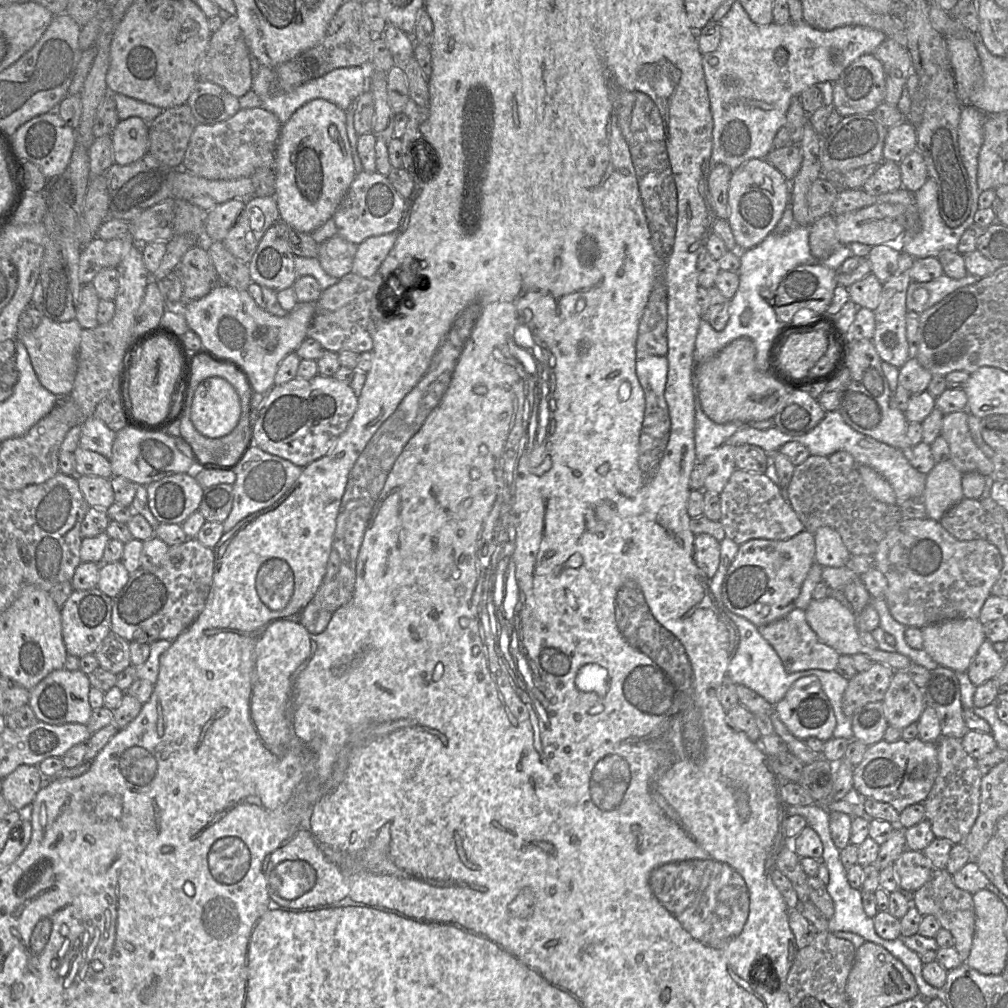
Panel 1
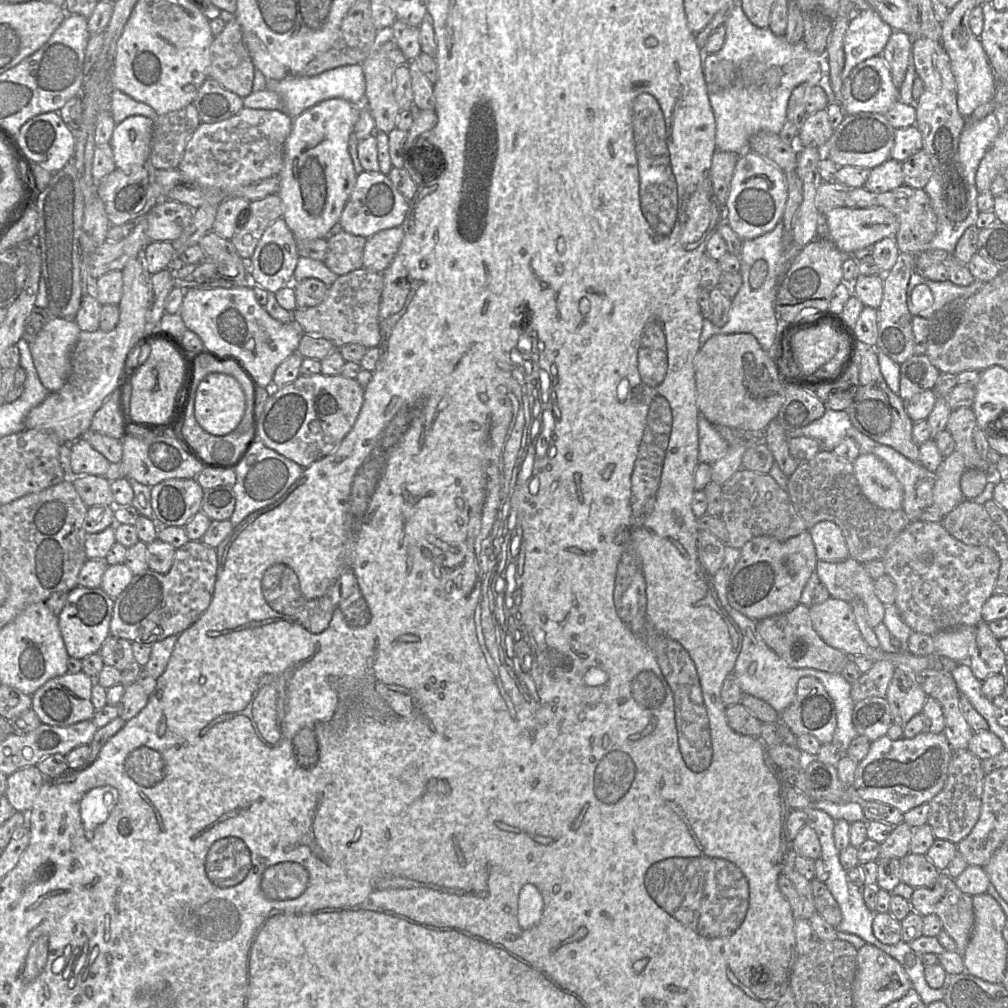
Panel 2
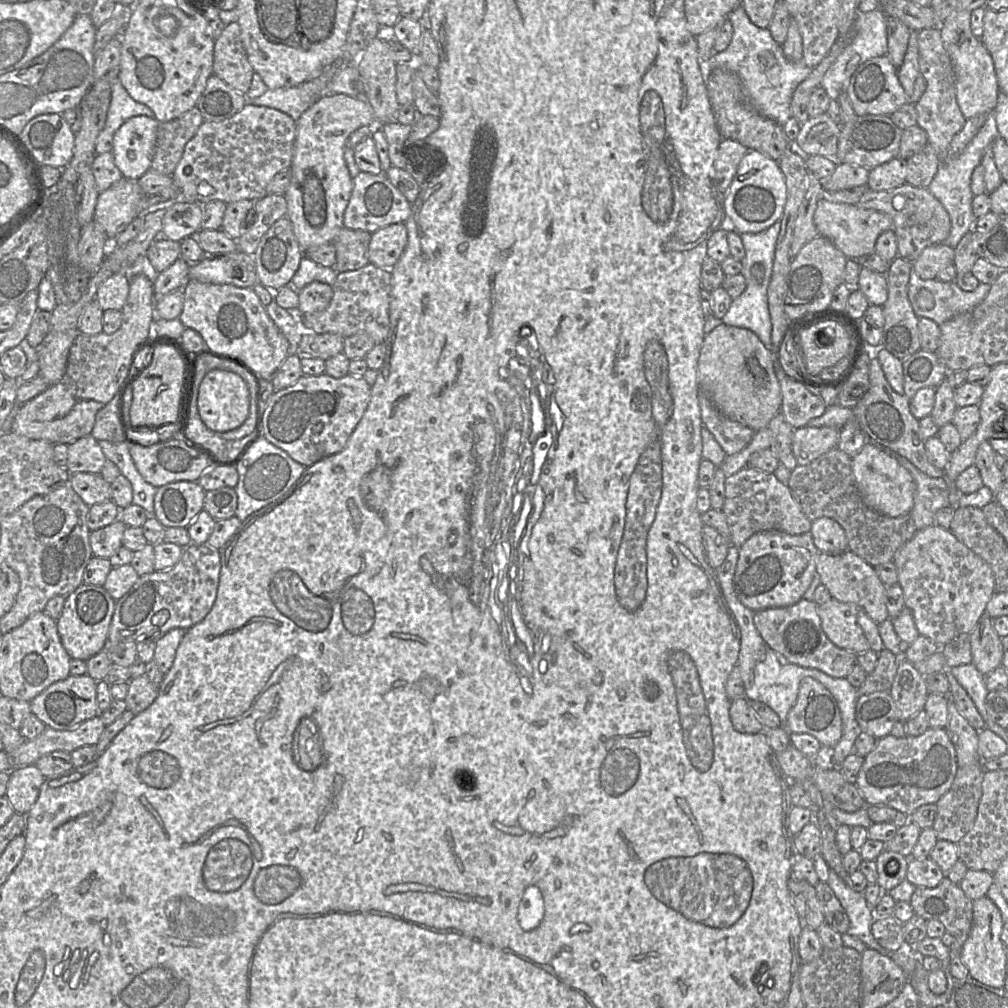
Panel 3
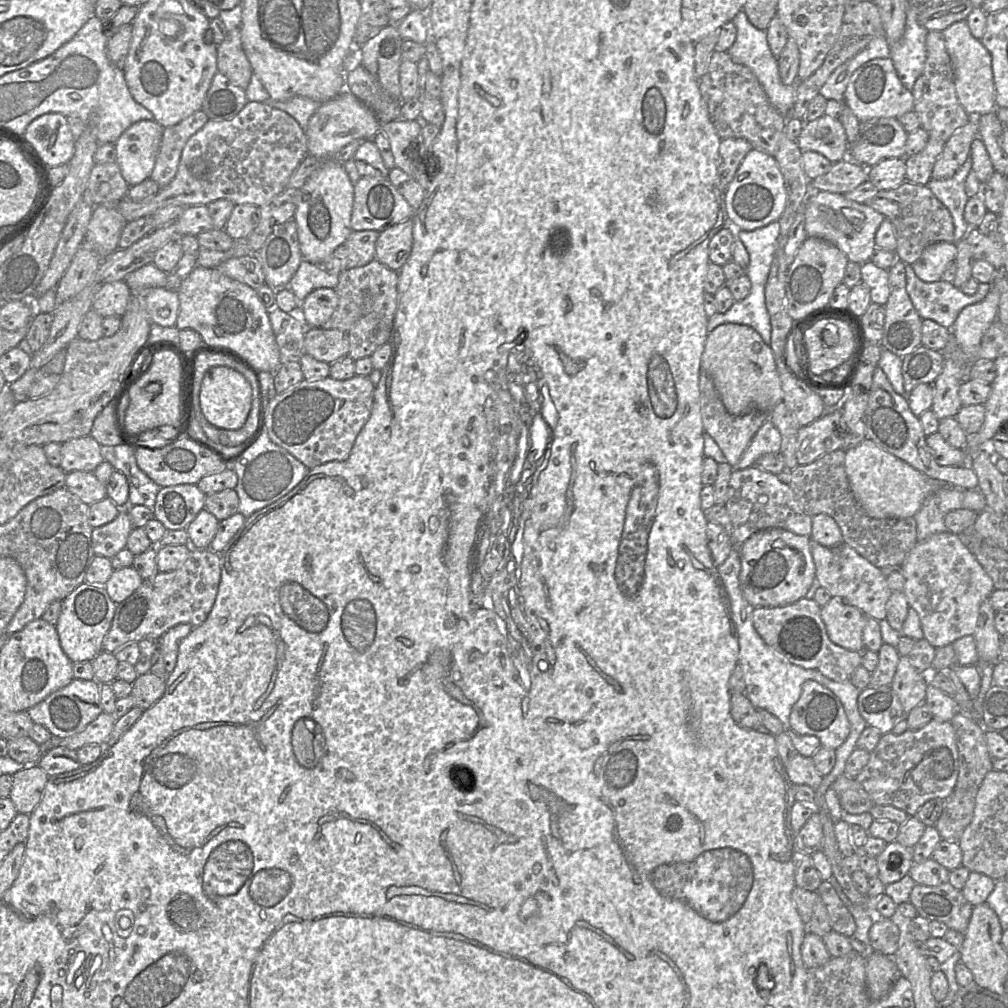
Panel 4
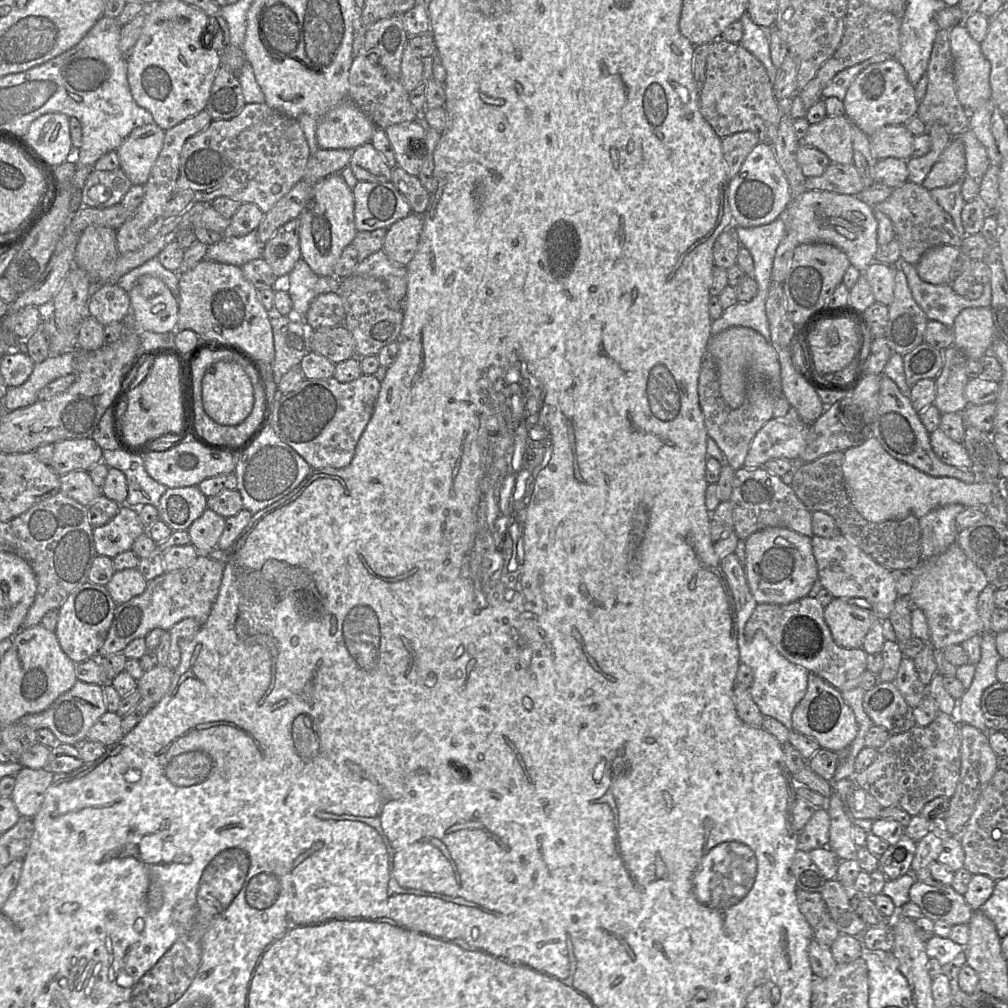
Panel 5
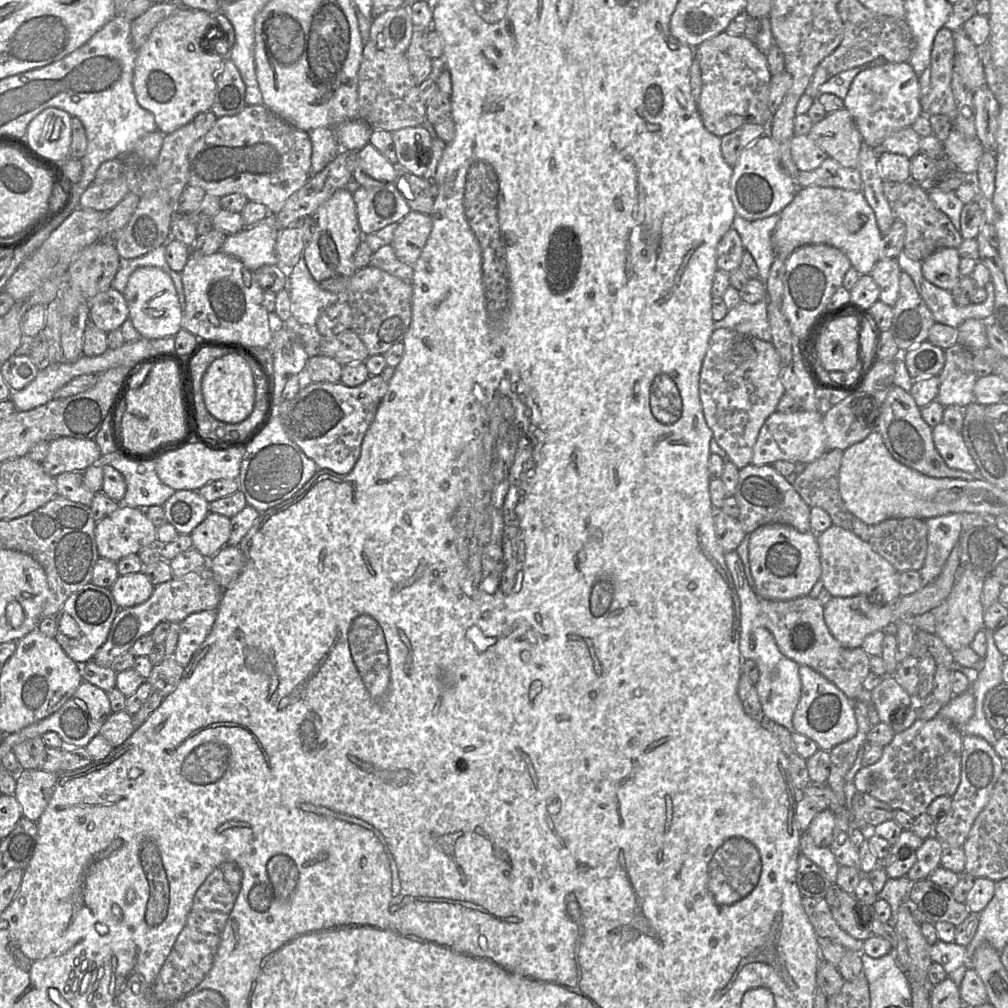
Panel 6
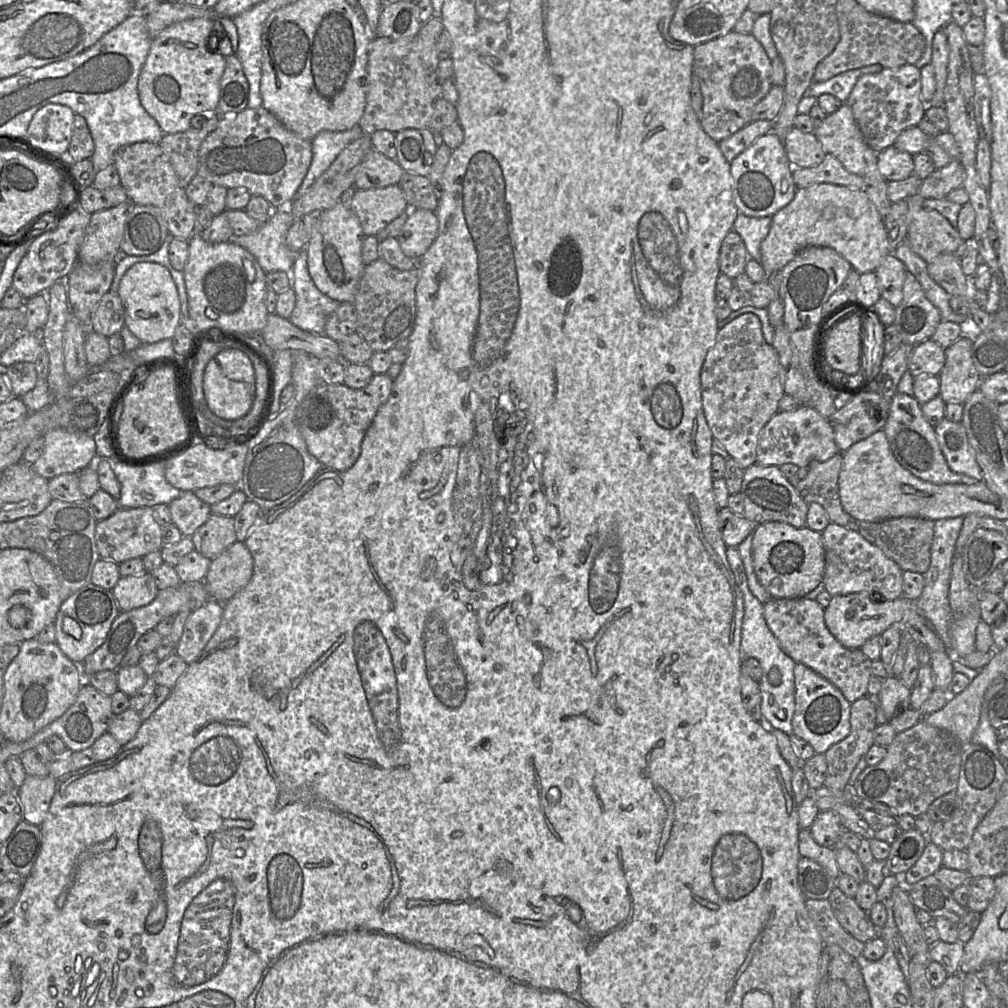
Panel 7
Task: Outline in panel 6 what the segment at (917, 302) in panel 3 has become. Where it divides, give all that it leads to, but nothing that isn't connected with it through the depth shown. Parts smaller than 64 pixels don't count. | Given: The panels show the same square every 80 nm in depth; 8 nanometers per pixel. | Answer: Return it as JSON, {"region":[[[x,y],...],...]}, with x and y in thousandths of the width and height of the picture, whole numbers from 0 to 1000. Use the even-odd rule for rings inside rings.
{"region":[[[896,249],[889,258],[894,268],[905,276],[928,319],[950,325],[959,316],[982,316],[986,305],[986,283],[983,278],[976,285],[979,290],[976,300],[962,300],[959,304],[953,305],[946,300],[943,289],[932,286],[918,277],[914,268],[915,259],[902,256]]]}

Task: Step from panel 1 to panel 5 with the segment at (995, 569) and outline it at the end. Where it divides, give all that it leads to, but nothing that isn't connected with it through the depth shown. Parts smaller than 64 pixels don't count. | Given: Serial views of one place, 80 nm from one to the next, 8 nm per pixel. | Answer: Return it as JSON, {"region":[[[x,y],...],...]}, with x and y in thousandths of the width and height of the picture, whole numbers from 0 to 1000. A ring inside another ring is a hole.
{"region":[[[949,539],[943,540],[934,550],[914,556],[905,564],[907,578],[902,589],[906,602],[916,606],[922,622],[922,638],[926,644],[936,645],[942,640],[951,640],[967,630],[974,630],[974,618],[969,608],[969,597],[973,586],[981,579],[976,566],[971,563]]]}

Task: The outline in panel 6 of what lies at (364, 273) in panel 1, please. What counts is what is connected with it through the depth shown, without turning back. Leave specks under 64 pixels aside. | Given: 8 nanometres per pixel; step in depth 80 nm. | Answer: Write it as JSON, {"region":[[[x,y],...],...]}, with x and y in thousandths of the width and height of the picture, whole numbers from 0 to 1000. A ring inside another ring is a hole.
{"region":[[[408,208],[395,220],[387,243],[400,261],[411,263],[429,228],[426,212]]]}

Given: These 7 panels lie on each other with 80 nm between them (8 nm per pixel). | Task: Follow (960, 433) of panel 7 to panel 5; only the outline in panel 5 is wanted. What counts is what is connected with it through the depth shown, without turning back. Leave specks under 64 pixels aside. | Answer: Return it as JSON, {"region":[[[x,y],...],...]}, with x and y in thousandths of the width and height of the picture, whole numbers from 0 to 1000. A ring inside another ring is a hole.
{"region":[[[932,424],[922,435],[927,449],[936,459],[948,464],[964,464],[965,459],[955,439],[945,438]]]}

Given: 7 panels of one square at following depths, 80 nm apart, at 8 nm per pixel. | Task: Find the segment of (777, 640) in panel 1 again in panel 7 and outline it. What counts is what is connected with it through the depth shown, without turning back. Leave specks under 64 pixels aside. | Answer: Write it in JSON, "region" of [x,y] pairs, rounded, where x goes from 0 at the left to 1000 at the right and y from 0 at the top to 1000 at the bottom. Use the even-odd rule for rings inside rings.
{"region":[[[801,593],[766,594],[758,599],[759,615],[775,644],[789,658],[795,658],[826,677],[839,693],[846,697],[861,690],[865,656],[853,643],[840,643],[822,626],[817,615],[818,604]]]}

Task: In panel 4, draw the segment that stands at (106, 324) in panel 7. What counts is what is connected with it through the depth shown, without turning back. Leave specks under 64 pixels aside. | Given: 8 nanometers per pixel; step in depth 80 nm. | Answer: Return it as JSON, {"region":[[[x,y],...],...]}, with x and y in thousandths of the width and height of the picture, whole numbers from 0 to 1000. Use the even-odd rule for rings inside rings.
{"region":[[[123,278],[106,281],[94,293],[91,307],[100,314],[121,313],[130,289]]]}

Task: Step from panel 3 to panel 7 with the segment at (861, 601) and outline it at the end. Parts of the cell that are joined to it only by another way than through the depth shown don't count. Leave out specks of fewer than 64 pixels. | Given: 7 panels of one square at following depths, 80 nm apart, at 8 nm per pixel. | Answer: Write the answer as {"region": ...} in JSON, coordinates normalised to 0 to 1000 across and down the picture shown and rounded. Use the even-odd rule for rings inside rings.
{"region":[[[822,519],[815,529],[818,546],[816,578],[825,591],[860,587],[869,597],[888,595],[895,591],[895,564],[871,543],[852,529],[828,519]]]}

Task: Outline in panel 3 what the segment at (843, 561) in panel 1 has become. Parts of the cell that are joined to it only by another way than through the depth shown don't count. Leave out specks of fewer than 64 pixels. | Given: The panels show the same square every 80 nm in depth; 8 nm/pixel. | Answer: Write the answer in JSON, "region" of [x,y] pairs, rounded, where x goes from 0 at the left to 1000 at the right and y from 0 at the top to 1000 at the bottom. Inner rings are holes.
{"region":[[[814,513],[806,517],[804,531],[813,549],[831,551],[841,546],[838,527],[827,515]]]}

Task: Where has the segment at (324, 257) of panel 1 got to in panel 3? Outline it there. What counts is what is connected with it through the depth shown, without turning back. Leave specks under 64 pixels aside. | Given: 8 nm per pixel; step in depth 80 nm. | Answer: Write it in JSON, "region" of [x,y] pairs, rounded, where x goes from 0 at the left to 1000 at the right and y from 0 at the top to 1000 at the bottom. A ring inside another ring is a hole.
{"region":[[[340,225],[329,239],[333,247],[333,260],[329,266],[337,271],[364,263],[368,233],[365,229]]]}

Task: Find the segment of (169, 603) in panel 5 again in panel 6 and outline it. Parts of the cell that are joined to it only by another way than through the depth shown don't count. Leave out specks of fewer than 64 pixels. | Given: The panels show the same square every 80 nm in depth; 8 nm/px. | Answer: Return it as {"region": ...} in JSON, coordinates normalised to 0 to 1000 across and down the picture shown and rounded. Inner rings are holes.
{"region":[[[206,562],[153,581],[150,591],[143,598],[118,604],[105,637],[96,645],[92,656],[98,661],[108,662],[114,653],[126,647],[139,632],[150,629],[157,618],[180,618],[188,609],[214,605],[221,586]]]}

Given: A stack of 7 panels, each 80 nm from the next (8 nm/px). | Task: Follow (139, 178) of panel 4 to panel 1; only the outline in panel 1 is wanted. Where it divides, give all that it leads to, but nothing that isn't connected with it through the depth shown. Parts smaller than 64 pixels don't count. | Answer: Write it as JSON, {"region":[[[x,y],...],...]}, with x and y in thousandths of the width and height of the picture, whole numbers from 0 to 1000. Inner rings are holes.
{"region":[[[138,116],[117,121],[110,136],[113,162],[127,164],[148,151],[148,123]]]}

